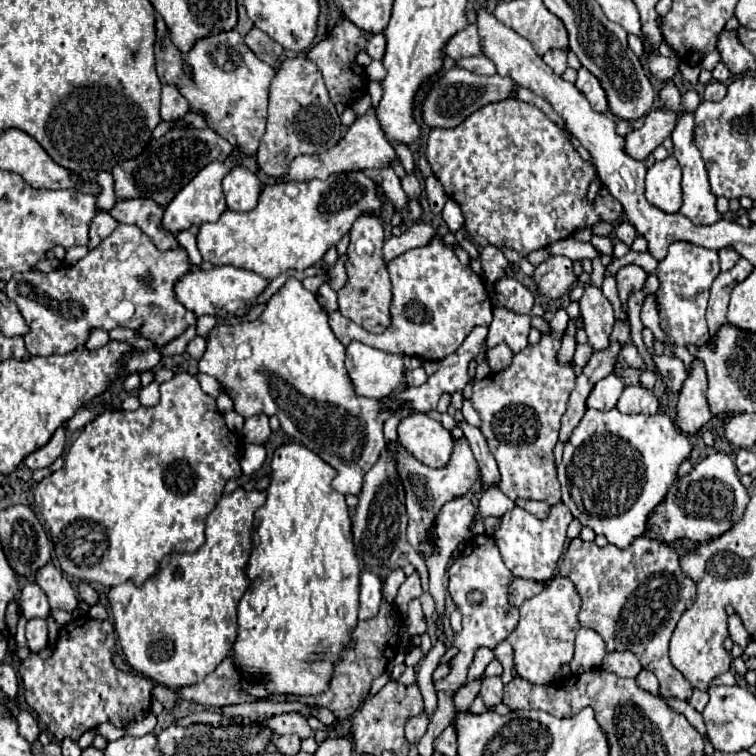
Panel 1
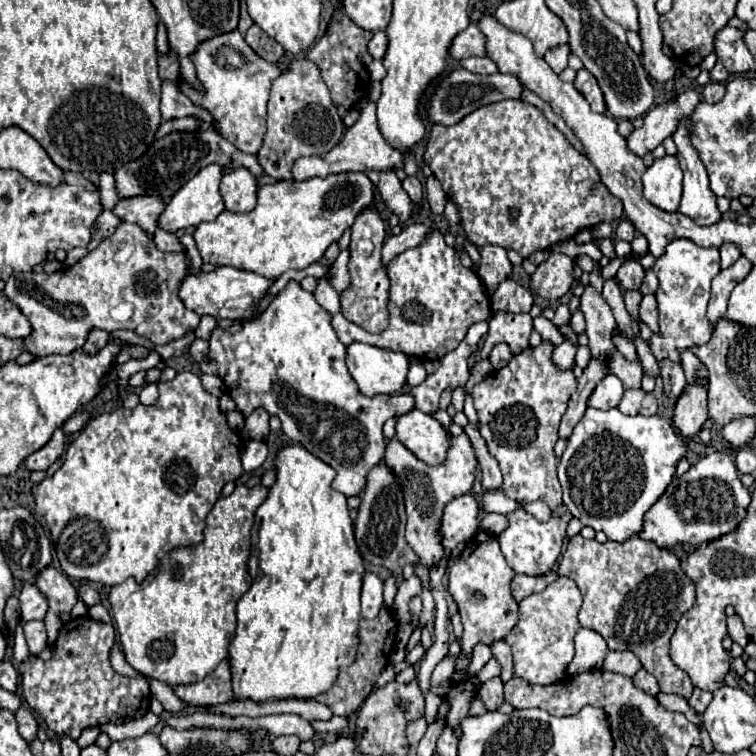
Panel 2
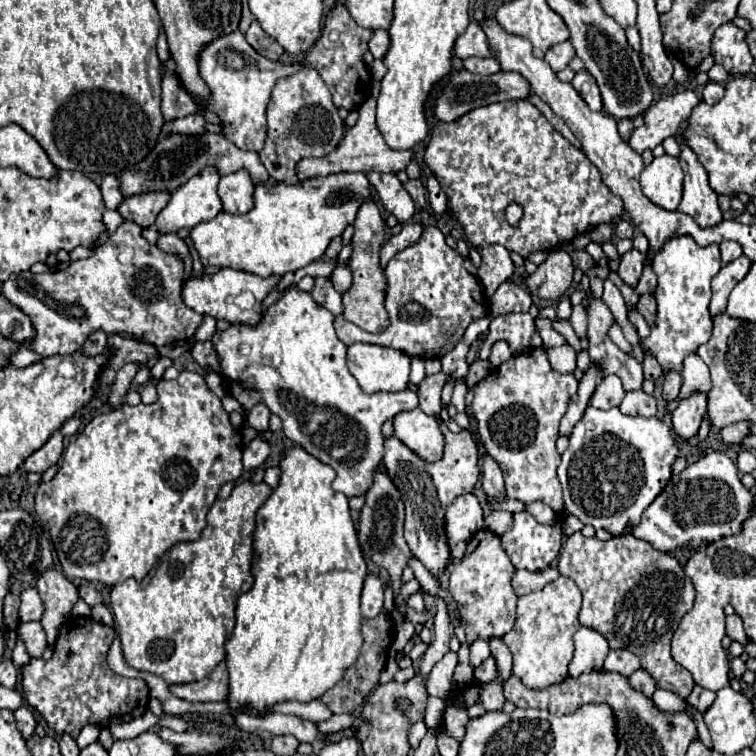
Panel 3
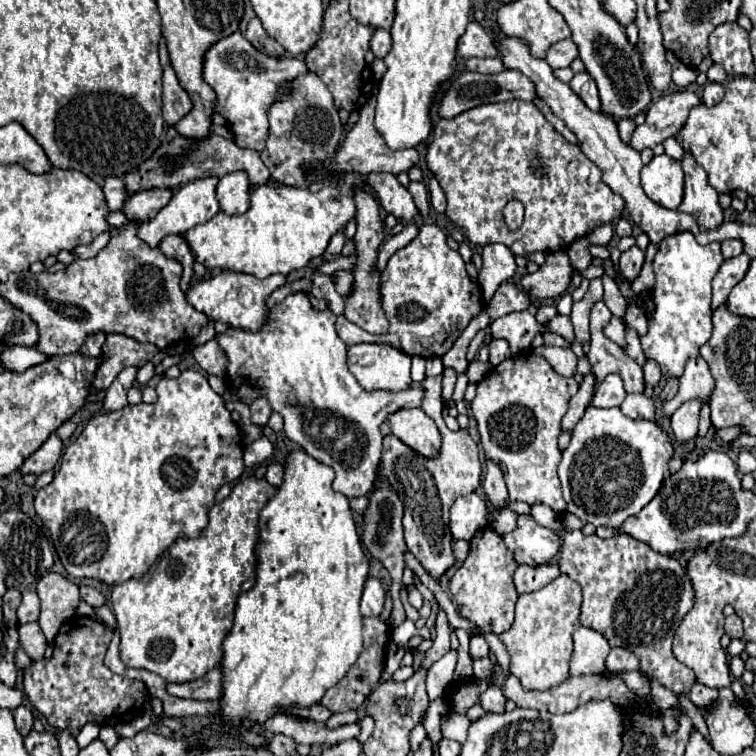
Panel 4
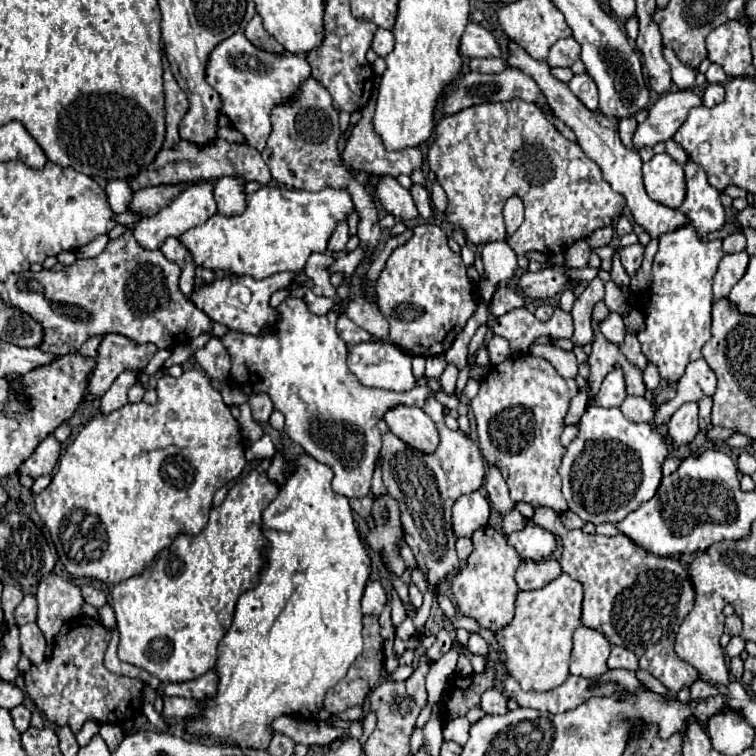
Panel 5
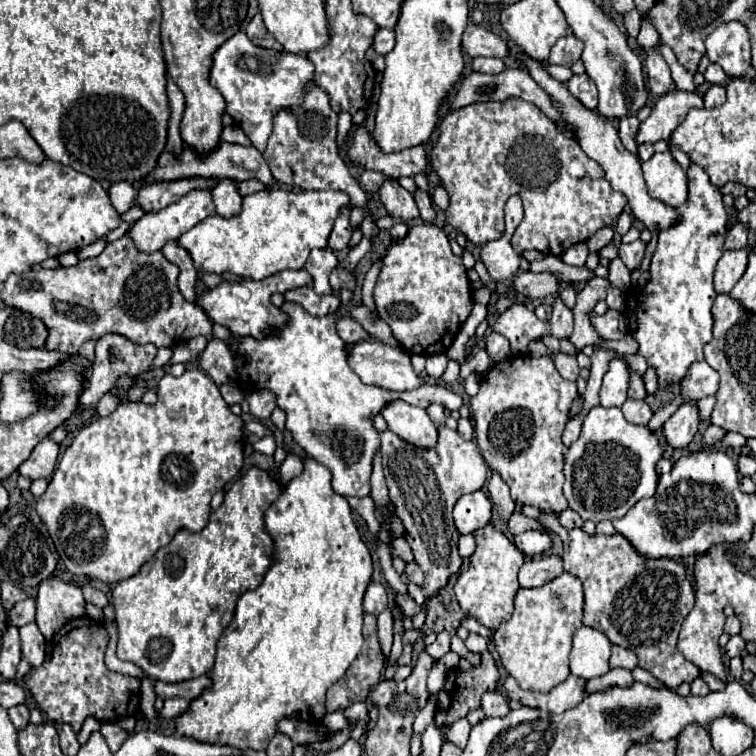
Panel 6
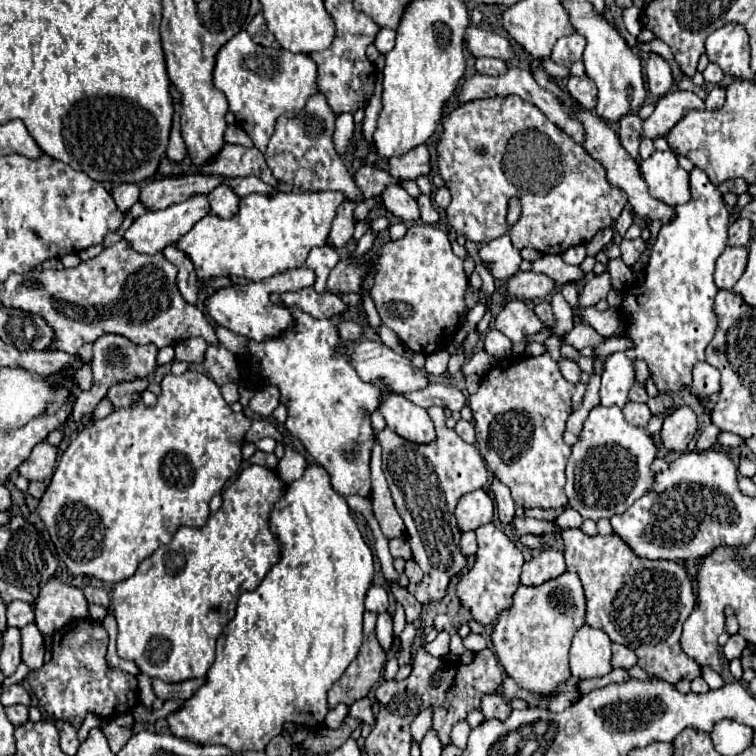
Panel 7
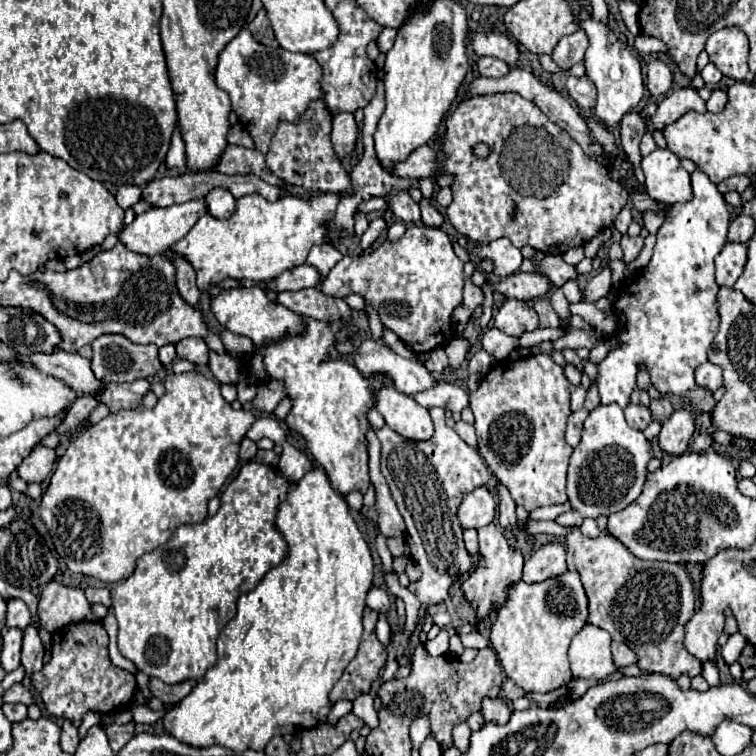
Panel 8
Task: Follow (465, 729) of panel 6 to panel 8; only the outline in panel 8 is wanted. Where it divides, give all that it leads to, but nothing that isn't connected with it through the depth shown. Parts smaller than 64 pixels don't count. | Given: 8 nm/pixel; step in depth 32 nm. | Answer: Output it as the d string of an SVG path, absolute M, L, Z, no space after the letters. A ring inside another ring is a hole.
M458 724L456 728L454 728L454 732L452 732L452 736L454 736L454 746L460 750L460 752L466 752L468 748L470 748L470 728L468 728L468 724Z

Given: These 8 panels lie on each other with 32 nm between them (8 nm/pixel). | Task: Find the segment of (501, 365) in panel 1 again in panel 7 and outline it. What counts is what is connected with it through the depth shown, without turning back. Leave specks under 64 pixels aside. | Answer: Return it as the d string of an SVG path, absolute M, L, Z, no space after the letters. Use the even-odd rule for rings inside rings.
M490 330L486 336L484 336L484 350L494 356L496 360L504 360L510 356L512 352L512 342L510 338L506 338L502 332L498 330Z

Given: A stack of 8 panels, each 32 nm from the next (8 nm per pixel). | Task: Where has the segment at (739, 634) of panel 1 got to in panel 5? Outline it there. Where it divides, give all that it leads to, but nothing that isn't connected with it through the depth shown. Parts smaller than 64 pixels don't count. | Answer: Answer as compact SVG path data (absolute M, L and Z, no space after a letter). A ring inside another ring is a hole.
M736 614L728 616L728 618L726 618L726 628L724 628L724 632L728 632L730 636L740 636L740 632L742 632L742 620L740 620Z

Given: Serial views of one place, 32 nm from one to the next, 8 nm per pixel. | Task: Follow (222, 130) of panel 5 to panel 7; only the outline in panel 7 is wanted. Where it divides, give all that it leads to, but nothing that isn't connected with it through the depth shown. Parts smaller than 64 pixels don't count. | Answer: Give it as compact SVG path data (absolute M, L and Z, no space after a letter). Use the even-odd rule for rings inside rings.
M240 124L229 125L225 134L224 140L229 144L239 144L244 147L253 147L253 142L247 133L243 130Z

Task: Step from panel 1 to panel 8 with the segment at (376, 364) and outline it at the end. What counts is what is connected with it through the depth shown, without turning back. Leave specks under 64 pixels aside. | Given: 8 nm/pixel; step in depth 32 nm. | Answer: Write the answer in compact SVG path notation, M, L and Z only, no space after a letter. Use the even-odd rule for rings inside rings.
M372 338L362 342L352 358L354 358L354 366L360 370L364 378L370 378L380 372L390 374L396 388L404 394L418 394L438 384L436 376L424 364L416 360L406 360L394 354L382 342Z

